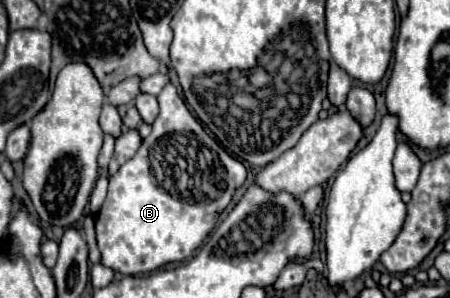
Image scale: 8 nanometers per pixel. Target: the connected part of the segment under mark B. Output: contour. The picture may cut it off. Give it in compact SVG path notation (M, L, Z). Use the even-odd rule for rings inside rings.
M167 84L161 90L161 94L157 96L157 102L159 102L161 112L159 112L157 120L153 122L151 134L143 140L137 154L131 160L127 160L115 176L111 176L107 198L105 198L101 210L97 212L97 218L95 218L97 246L101 250L101 262L111 270L115 270L119 274L129 274L129 276L135 276L139 272L151 272L151 270L157 270L157 268L169 264L169 262L181 262L181 260L189 258L201 246L201 242L207 238L207 234L215 228L219 212L225 210L225 206L231 202L231 196L245 182L245 176L247 176L245 166L239 160L235 160L233 156L229 156L203 130L203 126L187 110L185 102L181 100L181 96L177 94L177 88L173 84ZM175 160L193 160L193 162L201 162L201 164L211 162L211 166L209 166L211 170L201 170L201 164L197 164L197 168L199 168L197 172L201 176L201 182L203 182L203 176L207 178L211 174L211 182L209 182L211 190L201 190L201 184L197 188L195 174L191 176L193 178L191 186L185 186L183 190L175 188L171 192L167 186L161 186L157 182L157 176L155 176L155 166L159 162L175 162Z

